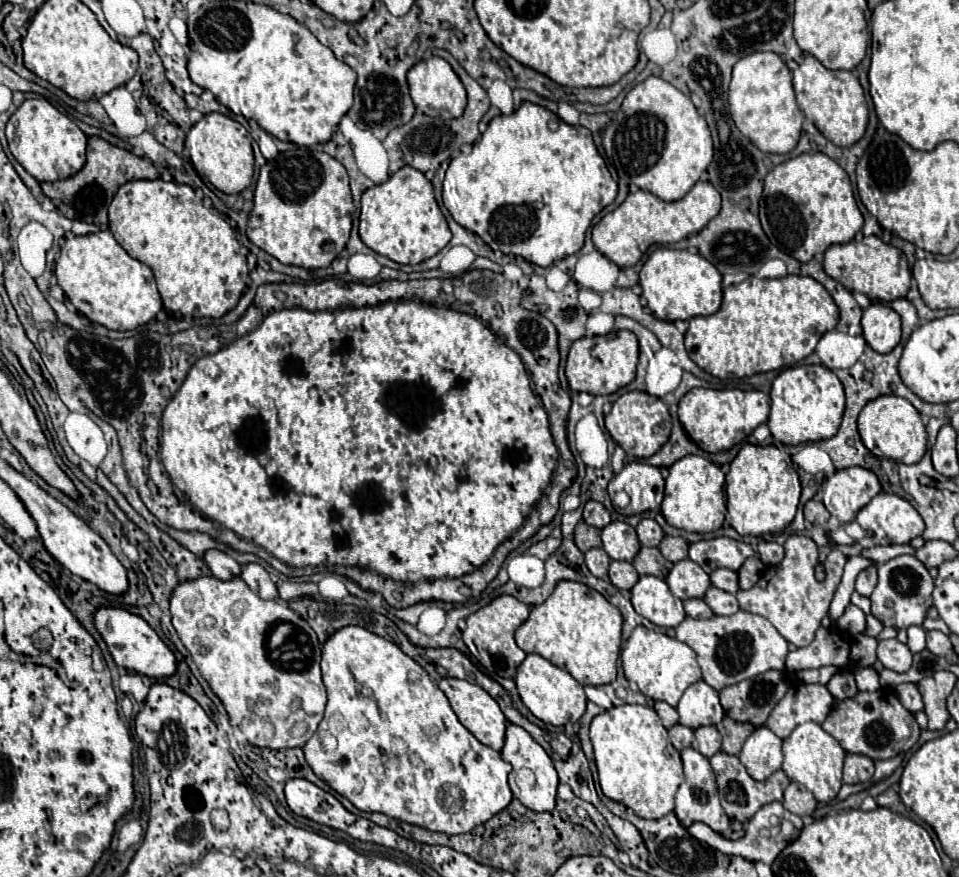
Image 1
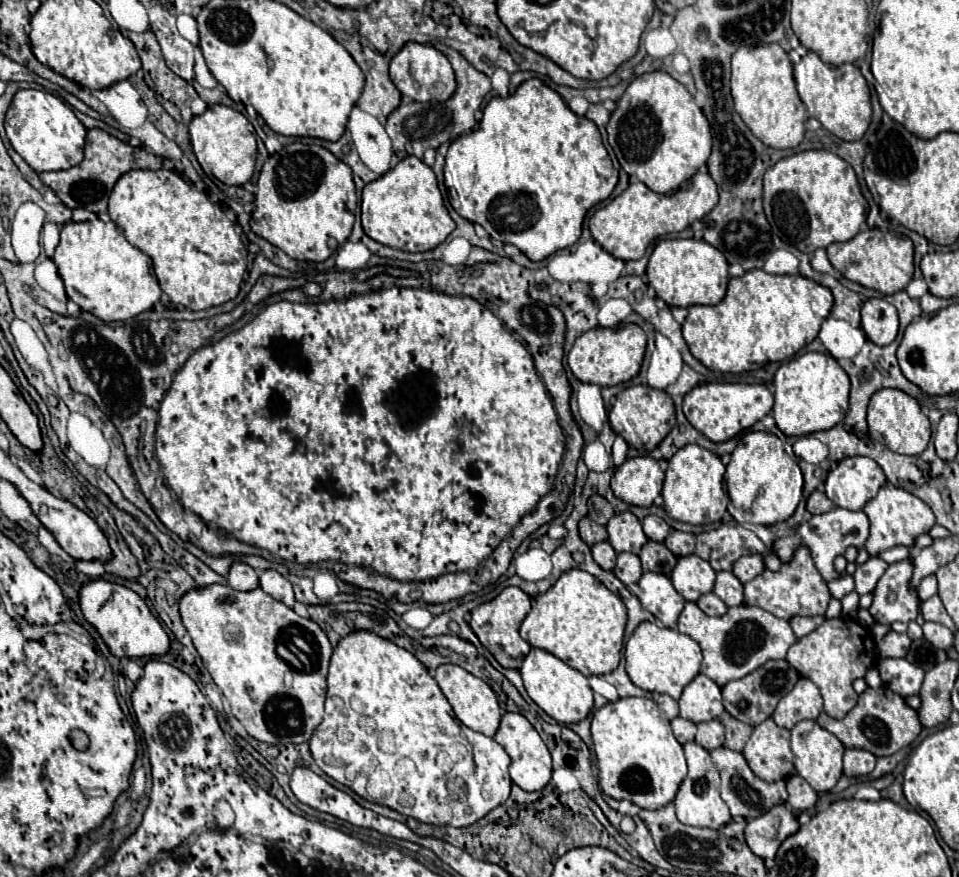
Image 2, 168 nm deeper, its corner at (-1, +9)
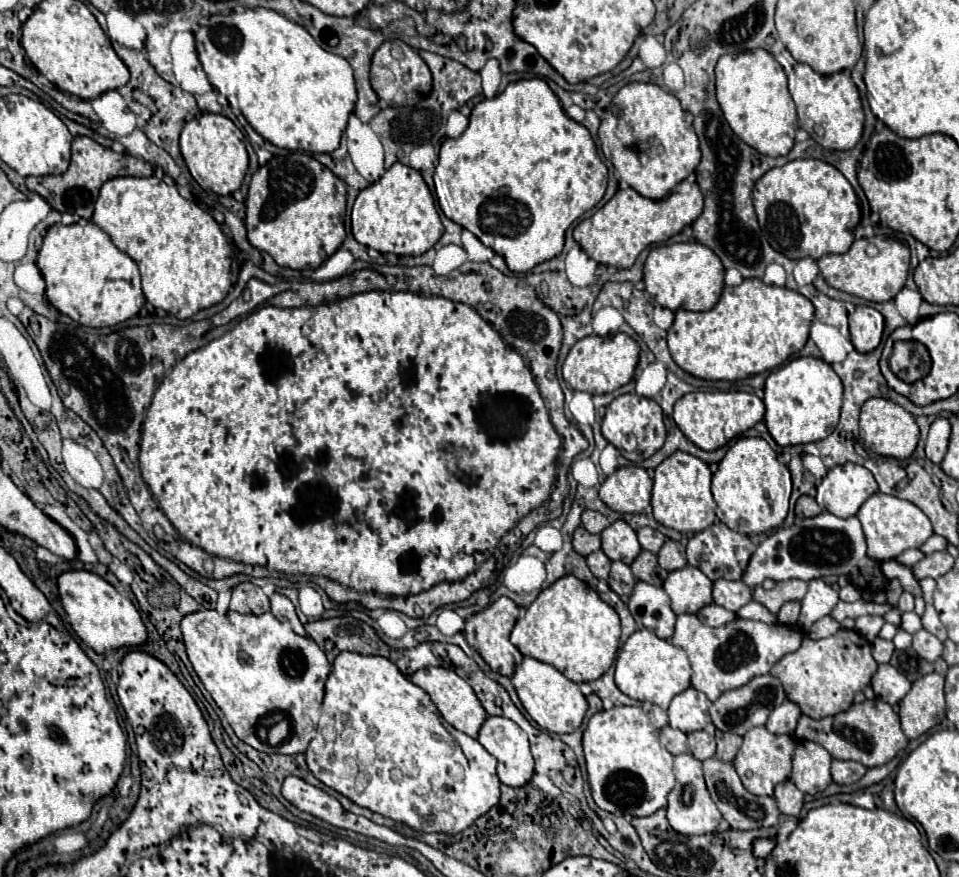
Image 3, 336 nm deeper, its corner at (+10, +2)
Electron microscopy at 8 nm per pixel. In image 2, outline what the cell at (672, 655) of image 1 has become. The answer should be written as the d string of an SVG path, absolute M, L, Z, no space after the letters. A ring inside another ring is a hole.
M649 621L639 623L639 627L625 643L626 671L631 681L637 687L643 687L645 691L667 693L673 699L679 699L683 687L689 681L693 681L693 677L699 673L701 659L703 659L701 649L691 637L679 633L677 629L657 627L655 623Z

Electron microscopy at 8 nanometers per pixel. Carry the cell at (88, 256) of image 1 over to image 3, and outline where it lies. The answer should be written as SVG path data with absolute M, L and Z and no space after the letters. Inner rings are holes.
M86 222L84 226L82 224L70 224L70 226L54 224L54 226L50 226L46 236L44 236L42 248L38 252L36 264L42 272L44 282L46 282L48 302L60 314L70 316L72 320L80 322L82 326L102 328L102 326L120 324L120 322L136 316L138 310L142 308L142 304L146 302L146 298L142 294L142 288L140 288L140 272L138 272L136 262L128 254L120 252L112 244L110 236L104 230L100 230L94 222Z

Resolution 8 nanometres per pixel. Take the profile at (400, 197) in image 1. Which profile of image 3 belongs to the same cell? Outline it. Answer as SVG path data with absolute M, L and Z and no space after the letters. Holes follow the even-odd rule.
M396 162L386 174L364 188L351 212L351 230L354 238L378 252L392 252L396 256L418 256L430 250L444 232L440 216L434 206L434 198L422 178L414 168Z

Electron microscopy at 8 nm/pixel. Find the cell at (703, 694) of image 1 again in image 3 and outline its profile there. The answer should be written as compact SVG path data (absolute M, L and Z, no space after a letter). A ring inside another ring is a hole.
M692 686L686 688L678 696L674 696L674 700L668 708L670 726L678 728L686 734L696 732L696 730L704 730L712 722L710 714L708 714L710 704L712 702L702 692L698 692Z

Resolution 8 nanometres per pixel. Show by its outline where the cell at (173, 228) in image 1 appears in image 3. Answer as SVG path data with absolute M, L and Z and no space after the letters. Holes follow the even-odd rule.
M156 176L112 178L100 188L92 222L112 238L118 250L126 252L138 264L142 274L144 296L154 308L162 308L164 312L184 320L196 314L198 310L210 308L226 298L232 286L230 282L232 246L228 238L222 234L218 222L198 203L188 202L186 198L182 198L174 184L166 184Z

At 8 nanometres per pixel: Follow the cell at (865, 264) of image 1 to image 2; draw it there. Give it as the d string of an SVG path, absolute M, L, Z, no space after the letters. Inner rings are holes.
M879 229L859 231L853 239L845 243L831 243L827 247L831 265L849 281L855 281L863 287L893 295L903 291L913 277L913 243L907 237L895 233L883 233Z

